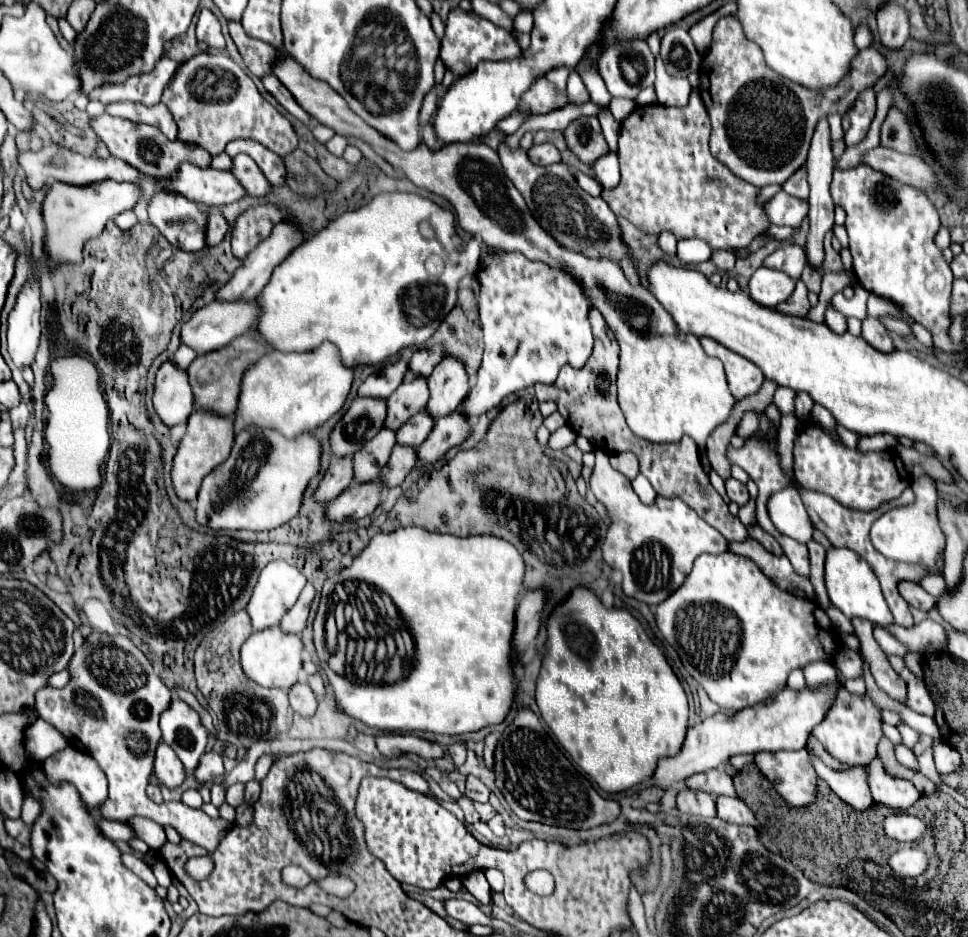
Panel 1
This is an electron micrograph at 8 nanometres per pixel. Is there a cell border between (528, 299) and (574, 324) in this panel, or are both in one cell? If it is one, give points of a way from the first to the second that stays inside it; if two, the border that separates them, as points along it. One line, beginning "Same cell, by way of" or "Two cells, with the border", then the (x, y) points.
Same cell, by way of (563, 322)

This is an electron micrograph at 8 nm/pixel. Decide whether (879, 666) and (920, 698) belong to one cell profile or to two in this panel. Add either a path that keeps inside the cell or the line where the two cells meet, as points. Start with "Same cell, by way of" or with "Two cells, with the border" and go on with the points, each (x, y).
Two cells, with the border (888, 656), (888, 660), (890, 661), (892, 668), (894, 668), (894, 670), (906, 681), (908, 691), (906, 704)

